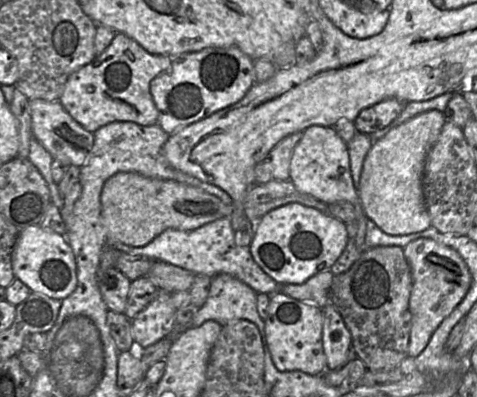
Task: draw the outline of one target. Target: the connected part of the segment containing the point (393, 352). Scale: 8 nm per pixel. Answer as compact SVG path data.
M376 246L365 250L351 268L334 276L330 288L330 303L341 314L352 335L352 347L366 365L367 371L387 371L399 365L408 357L412 327L410 297L413 278L410 265L399 246Z

